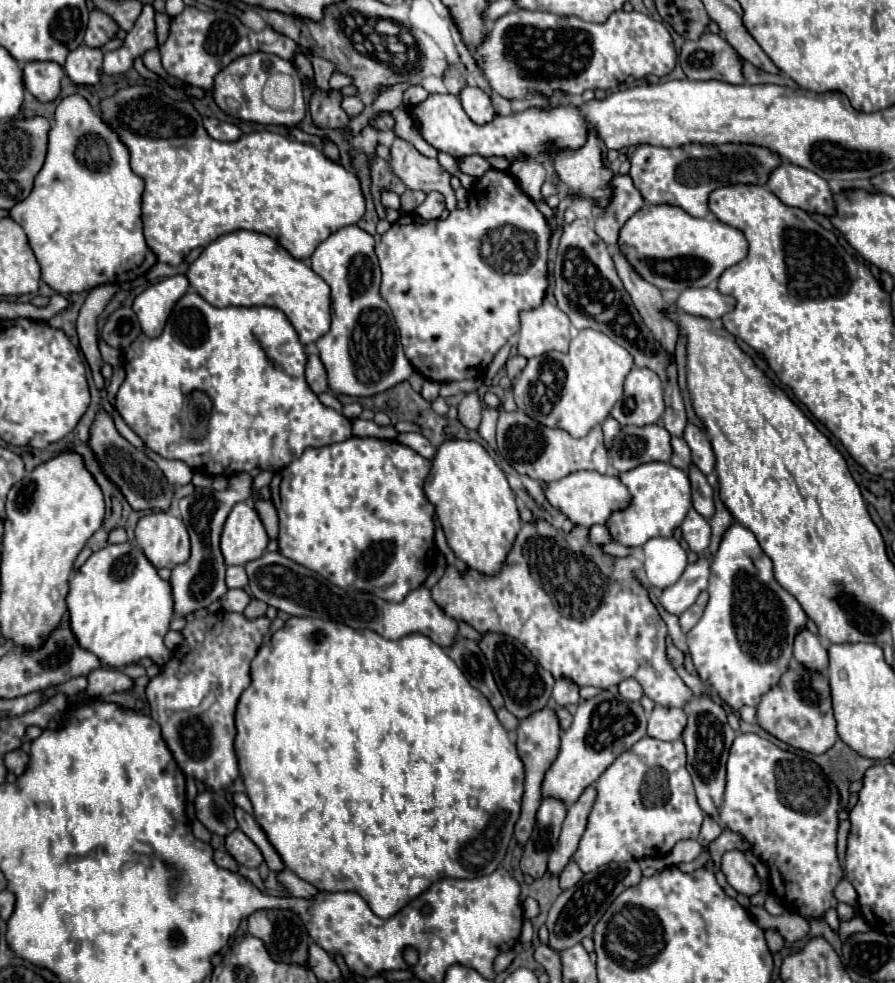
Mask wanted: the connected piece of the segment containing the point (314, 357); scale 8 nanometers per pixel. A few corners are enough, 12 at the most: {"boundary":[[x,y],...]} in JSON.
{"boundary":[[308,350],[306,382],[314,394],[328,392],[324,364]]}

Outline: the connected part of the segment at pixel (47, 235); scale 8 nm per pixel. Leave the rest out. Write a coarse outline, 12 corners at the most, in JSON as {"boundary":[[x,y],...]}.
{"boundary":[[82,96],[10,210],[60,294],[156,264],[144,180]]}

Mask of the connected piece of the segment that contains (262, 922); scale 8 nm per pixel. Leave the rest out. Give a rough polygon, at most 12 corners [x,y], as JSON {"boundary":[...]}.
{"boundary":[[288,908],[248,916],[278,962],[308,962],[308,932]]}

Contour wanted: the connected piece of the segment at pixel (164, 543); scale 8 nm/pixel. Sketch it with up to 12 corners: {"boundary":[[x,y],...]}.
{"boundary":[[170,512],[138,520],[136,544],[154,568],[190,556],[186,526]]}

